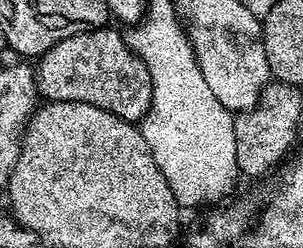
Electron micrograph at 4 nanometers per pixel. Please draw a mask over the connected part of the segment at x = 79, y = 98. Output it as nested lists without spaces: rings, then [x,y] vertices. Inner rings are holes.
[[[111,25],[101,26],[99,30],[77,29],[74,36],[66,36],[66,40],[54,43],[50,49],[39,55],[34,66],[39,97],[49,102],[94,104],[94,108],[102,108],[122,120],[139,123],[152,103],[150,72],[139,54],[132,49],[129,39],[124,39],[118,31],[112,29]]]

